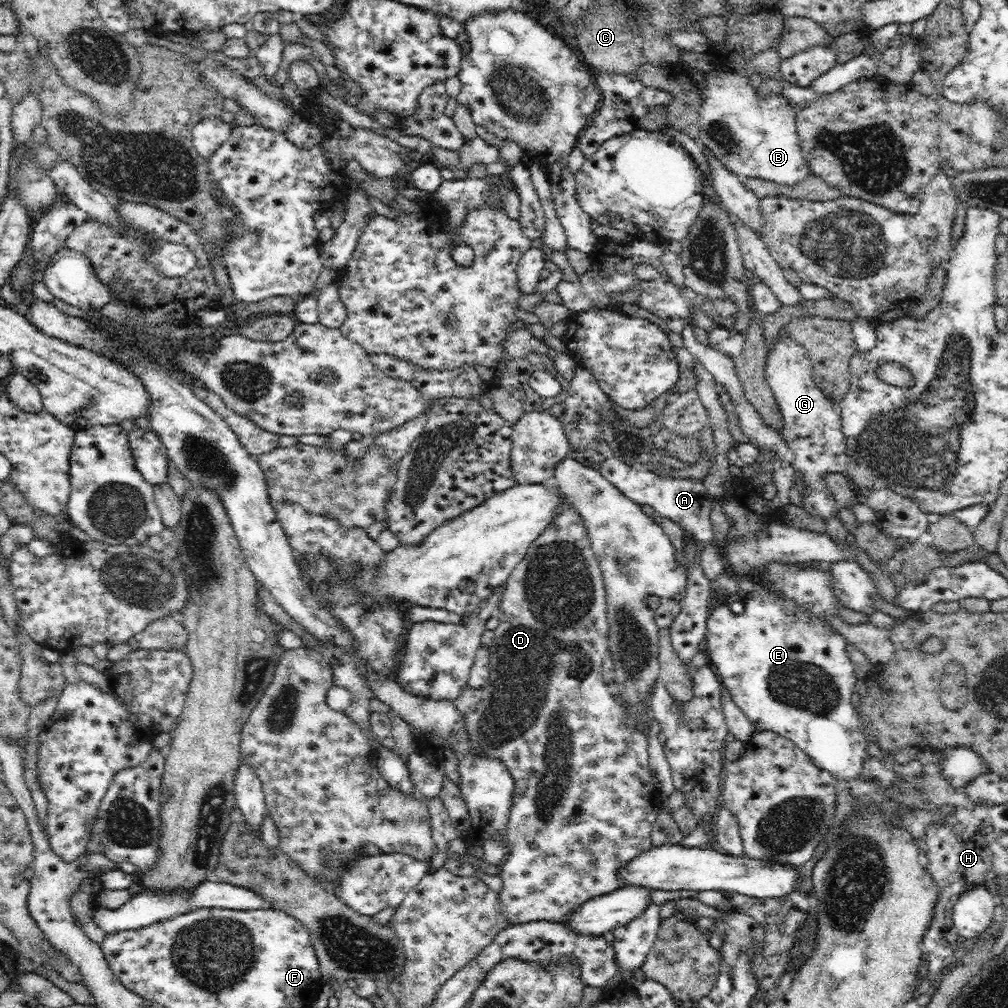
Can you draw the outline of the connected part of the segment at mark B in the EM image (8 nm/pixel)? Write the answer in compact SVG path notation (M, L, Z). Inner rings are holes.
M714 69L707 74L702 93L698 139L724 168L734 174L788 186L798 185L812 176L796 133L797 110L784 95L763 98L757 95L757 84L752 77Z

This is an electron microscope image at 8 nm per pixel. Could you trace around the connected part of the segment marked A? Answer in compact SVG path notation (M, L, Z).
M616 457L606 459L597 466L602 476L609 480L620 492L640 505L649 504L660 518L666 517L682 526L684 532L696 537L700 543L707 545L714 542L715 534L710 521L713 497L707 494L702 480L691 478L662 478L655 471L645 467L634 467L618 460Z

